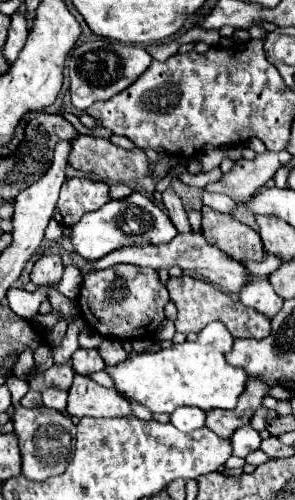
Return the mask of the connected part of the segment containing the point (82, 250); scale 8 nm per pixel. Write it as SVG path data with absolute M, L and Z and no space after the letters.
M133 192L129 198L111 200L95 212L87 212L75 226L71 226L71 242L77 254L93 262L105 254L125 248L125 246L143 246L143 244L167 244L177 236L169 216L155 206L147 196Z

